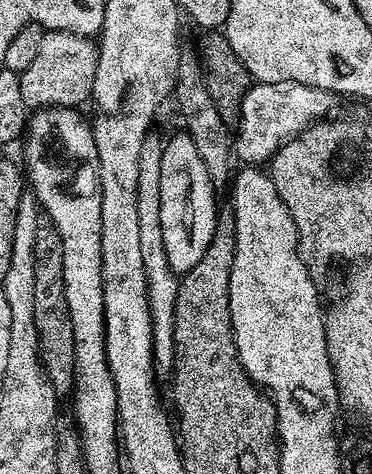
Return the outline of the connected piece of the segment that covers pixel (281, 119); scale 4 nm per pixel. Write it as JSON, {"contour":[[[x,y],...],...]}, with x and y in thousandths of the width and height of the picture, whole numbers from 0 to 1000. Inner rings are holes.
{"contour":[[[798,173],[677,175],[642,226],[642,257],[626,287],[626,321],[664,350],[707,350],[739,319],[836,262],[876,253],[901,228],[903,196],[871,186],[820,181]]]}

